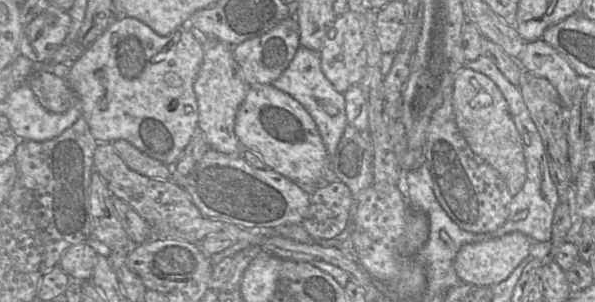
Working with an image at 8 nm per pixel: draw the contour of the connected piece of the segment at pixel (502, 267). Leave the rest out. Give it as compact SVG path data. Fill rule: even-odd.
M511 232L498 238L466 244L455 257L455 270L466 284L493 286L506 280L529 255L533 241L520 232Z

